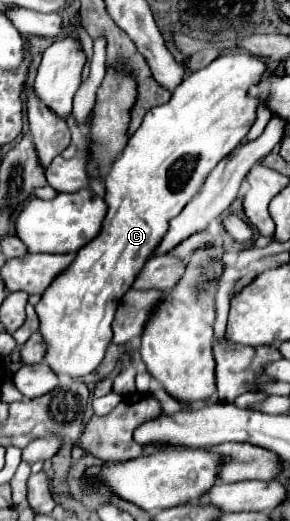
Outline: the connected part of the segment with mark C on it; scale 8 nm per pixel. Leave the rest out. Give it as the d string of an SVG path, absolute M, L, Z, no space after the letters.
M229 53L213 59L205 69L185 77L183 85L175 89L171 101L147 111L141 127L133 133L133 137L127 141L127 147L113 161L107 175L105 195L109 211L103 221L101 233L95 237L95 241L87 243L77 253L75 265L71 265L71 269L67 269L63 277L57 277L47 293L43 293L39 305L35 305L41 321L39 331L43 331L43 337L49 345L47 357L43 361L57 375L83 377L95 371L103 361L105 349L113 337L111 321L117 303L131 289L143 265L159 247L169 229L169 221L191 201L191 197L195 197L195 193L199 193L203 181L207 179L207 173L211 173L219 159L231 153L231 149L235 149L235 145L245 139L251 125L255 123L259 99L249 97L249 89L263 77L267 77L267 65L269 63L265 59L253 57L249 53Z

